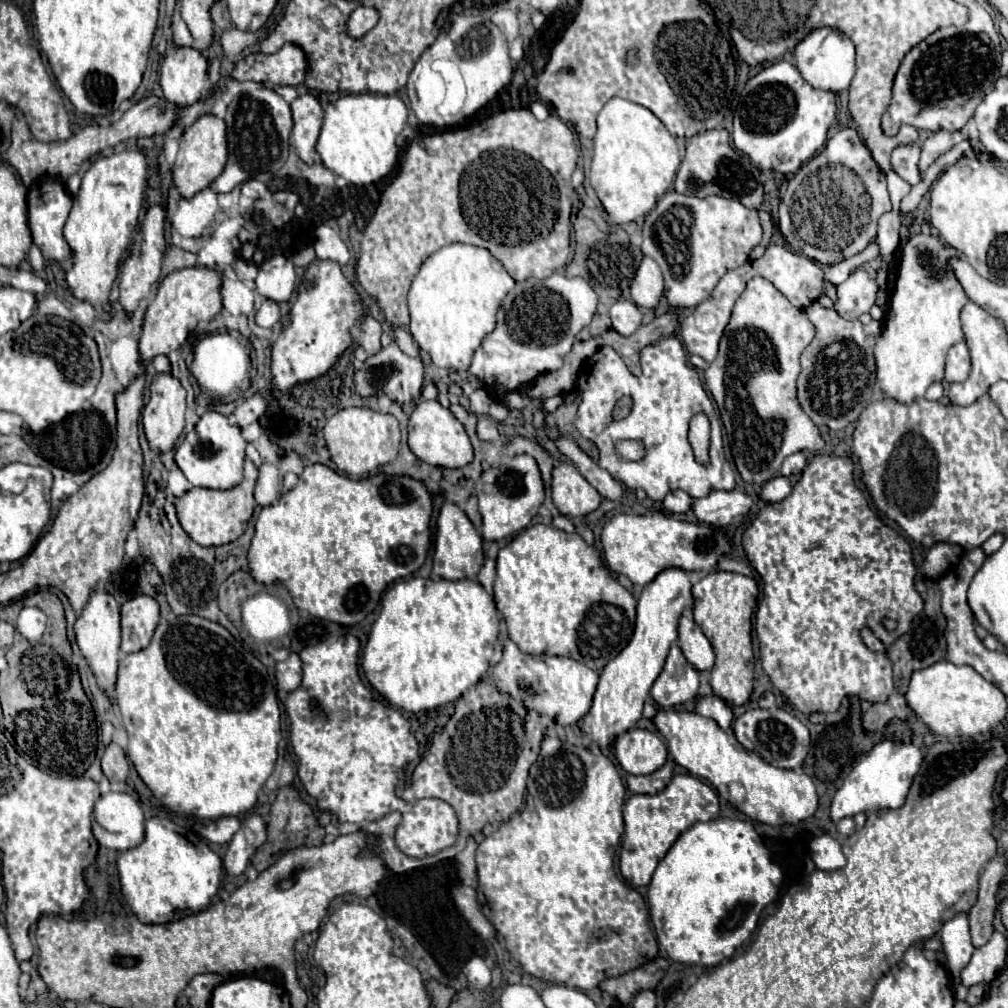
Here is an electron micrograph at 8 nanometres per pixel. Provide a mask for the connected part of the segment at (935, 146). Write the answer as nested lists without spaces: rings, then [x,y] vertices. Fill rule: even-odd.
[[[956,130],[956,132],[934,132],[928,136],[928,140],[922,144],[922,156],[920,156],[920,170],[924,172],[938,156],[946,154],[952,146],[956,146],[958,142],[966,140],[966,134]]]

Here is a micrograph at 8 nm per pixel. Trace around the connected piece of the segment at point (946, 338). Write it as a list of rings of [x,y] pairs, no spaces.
[[[936,232],[914,234],[904,244],[896,290],[874,348],[878,382],[888,398],[910,404],[924,396],[930,384],[942,382],[944,360],[950,346],[966,340],[960,312],[968,304],[968,296],[948,264],[952,256],[958,256],[958,252]]]

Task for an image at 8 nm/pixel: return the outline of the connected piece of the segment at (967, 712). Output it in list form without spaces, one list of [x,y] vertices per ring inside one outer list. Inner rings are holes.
[[[948,660],[916,670],[906,692],[906,702],[934,734],[948,738],[986,734],[1006,716],[1006,696],[994,684],[984,680],[974,668],[956,666]]]

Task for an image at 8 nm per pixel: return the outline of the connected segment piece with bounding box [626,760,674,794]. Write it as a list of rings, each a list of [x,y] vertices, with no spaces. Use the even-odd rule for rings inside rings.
[[[668,760],[660,770],[648,774],[648,776],[628,776],[626,784],[628,790],[634,794],[656,794],[662,788],[666,788],[666,784],[670,782],[674,774],[674,760]]]

